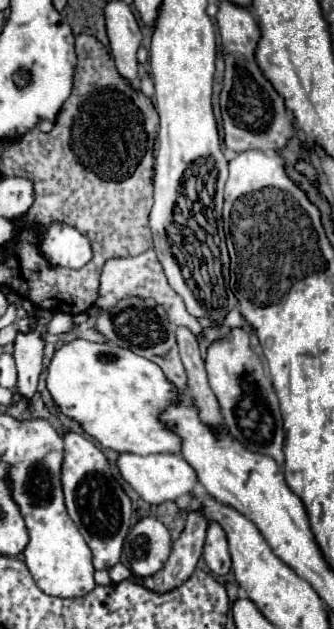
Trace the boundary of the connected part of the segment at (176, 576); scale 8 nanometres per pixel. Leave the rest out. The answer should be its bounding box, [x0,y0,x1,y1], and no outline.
[139,511,209,593]

